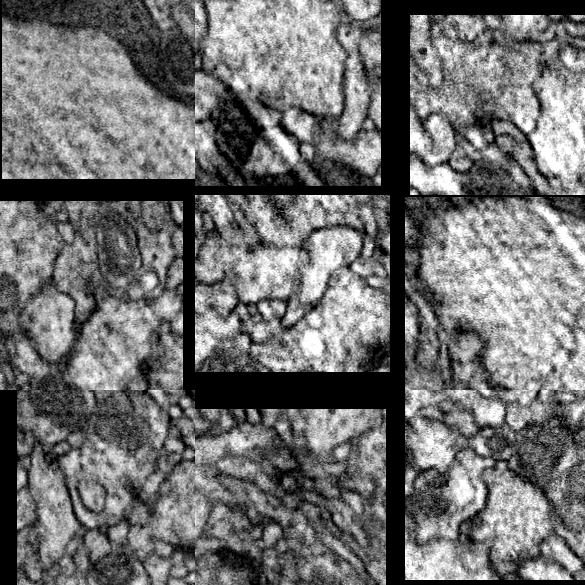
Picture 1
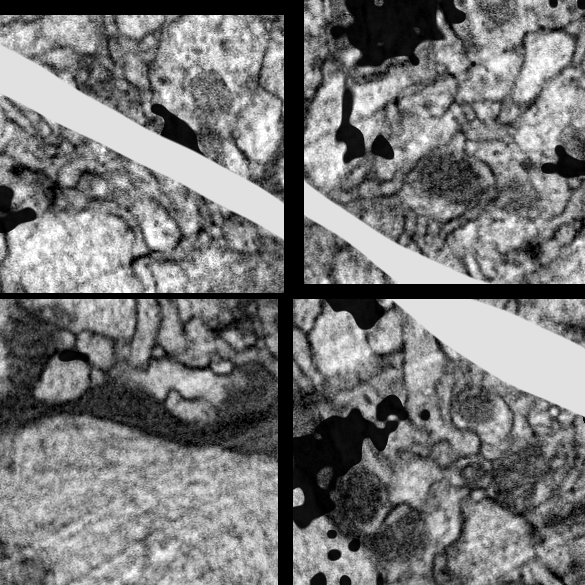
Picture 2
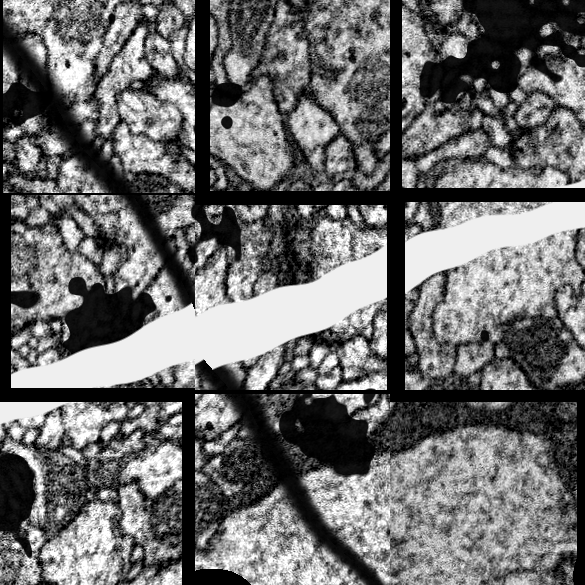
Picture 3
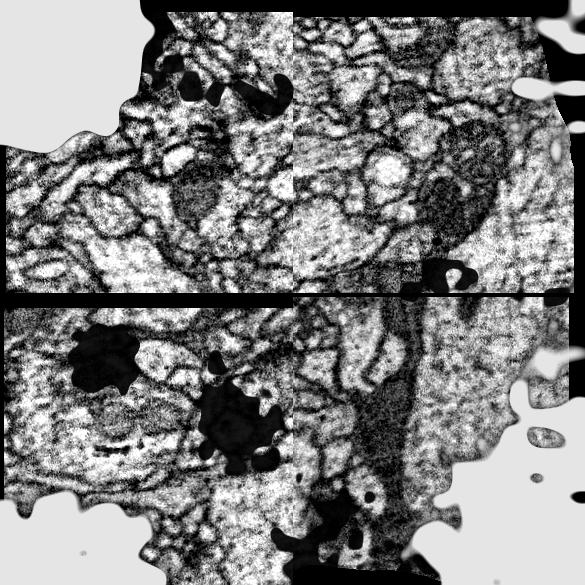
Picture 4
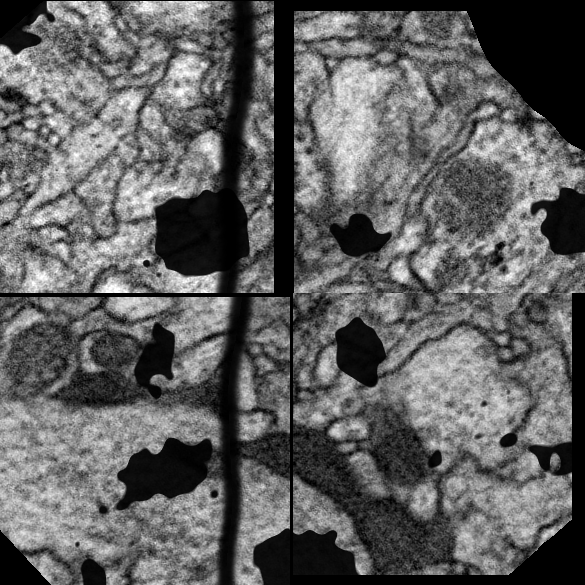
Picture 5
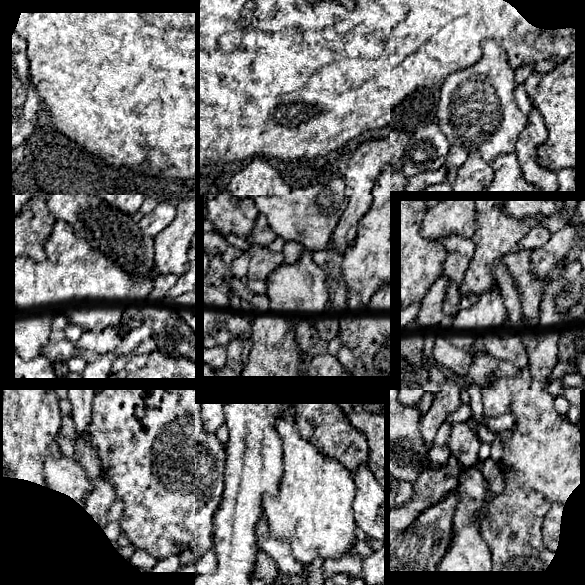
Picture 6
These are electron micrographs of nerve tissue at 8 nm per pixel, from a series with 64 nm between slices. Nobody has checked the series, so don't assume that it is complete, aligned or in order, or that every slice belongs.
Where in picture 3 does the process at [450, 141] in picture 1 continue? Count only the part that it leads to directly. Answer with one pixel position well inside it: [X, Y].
[357, 362]

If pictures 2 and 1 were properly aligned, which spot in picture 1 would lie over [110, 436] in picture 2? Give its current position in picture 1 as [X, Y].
[540, 218]

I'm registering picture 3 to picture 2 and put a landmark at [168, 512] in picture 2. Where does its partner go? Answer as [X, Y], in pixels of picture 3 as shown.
[385, 533]

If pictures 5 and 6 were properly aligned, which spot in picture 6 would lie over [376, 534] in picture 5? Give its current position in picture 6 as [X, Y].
[81, 163]

